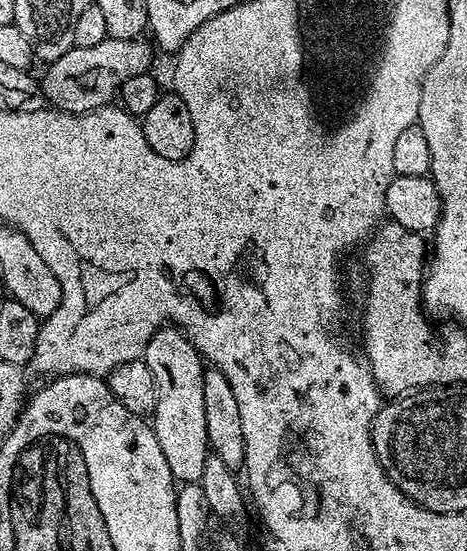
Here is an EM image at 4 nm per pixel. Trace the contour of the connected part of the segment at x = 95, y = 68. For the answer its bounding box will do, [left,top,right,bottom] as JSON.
[43,37,155,114]

